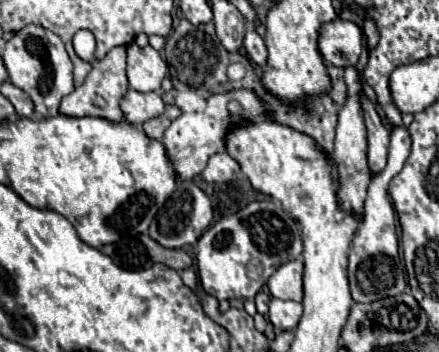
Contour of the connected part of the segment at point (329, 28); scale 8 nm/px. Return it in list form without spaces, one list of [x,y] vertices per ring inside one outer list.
[[[335,18],[321,28],[319,50],[335,66],[355,66],[363,50],[361,28],[351,20]]]

